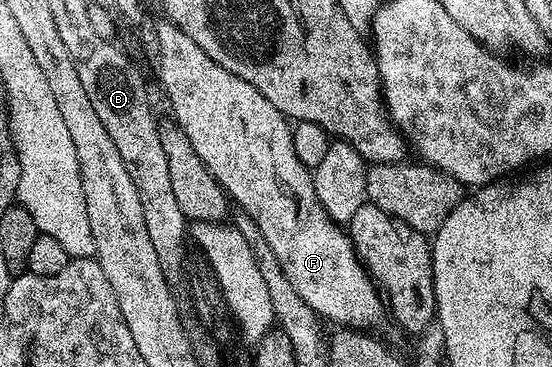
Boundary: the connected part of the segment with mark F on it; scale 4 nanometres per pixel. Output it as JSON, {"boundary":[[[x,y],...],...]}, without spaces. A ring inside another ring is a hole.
{"boundary":[[[160,18],[156,19],[154,23],[155,40],[153,48],[155,52],[156,50],[159,51],[159,80],[163,83],[163,92],[167,95],[168,102],[171,103],[170,115],[181,126],[181,130],[185,130],[185,138],[189,138],[189,142],[193,142],[193,150],[197,150],[201,162],[205,162],[205,166],[213,174],[213,178],[227,193],[228,197],[238,207],[243,208],[244,212],[249,214],[249,218],[253,218],[253,222],[257,222],[261,234],[265,234],[270,248],[273,249],[273,254],[277,254],[277,262],[281,262],[281,270],[285,270],[285,278],[289,278],[293,290],[297,290],[297,294],[301,294],[301,298],[305,298],[305,302],[315,311],[316,316],[324,321],[332,320],[333,323],[339,324],[335,326],[342,326],[347,330],[375,330],[371,328],[377,327],[382,322],[383,316],[385,320],[384,297],[375,281],[372,280],[371,273],[367,271],[363,261],[355,252],[350,235],[340,225],[336,224],[331,219],[331,215],[321,206],[321,202],[317,198],[312,173],[301,162],[301,158],[297,158],[297,150],[293,150],[292,125],[287,117],[283,116],[281,110],[277,110],[277,106],[273,106],[273,102],[269,102],[269,98],[262,96],[252,84],[237,78],[237,74],[229,74],[229,70],[217,66],[217,62],[213,62],[213,58],[209,58],[209,54],[205,54],[205,50],[201,50],[201,46],[197,46],[197,42],[193,42],[193,38],[189,38],[189,34],[185,34],[185,30],[181,30],[172,20]]]}

